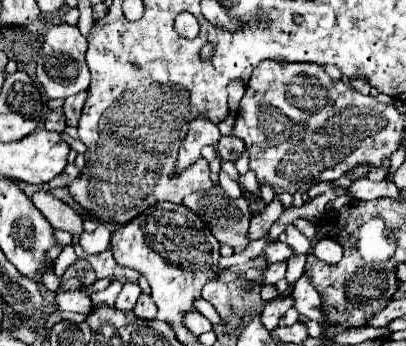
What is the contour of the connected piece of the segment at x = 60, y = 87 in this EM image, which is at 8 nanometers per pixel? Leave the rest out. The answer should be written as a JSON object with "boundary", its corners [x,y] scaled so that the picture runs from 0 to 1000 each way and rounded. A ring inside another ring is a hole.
{"boundary":[[[150,64],[116,87],[91,173],[91,220],[101,249],[111,254],[111,272],[126,289],[165,283],[219,254],[219,197],[209,185],[209,145],[214,145],[214,110],[195,92],[190,75]]]}

